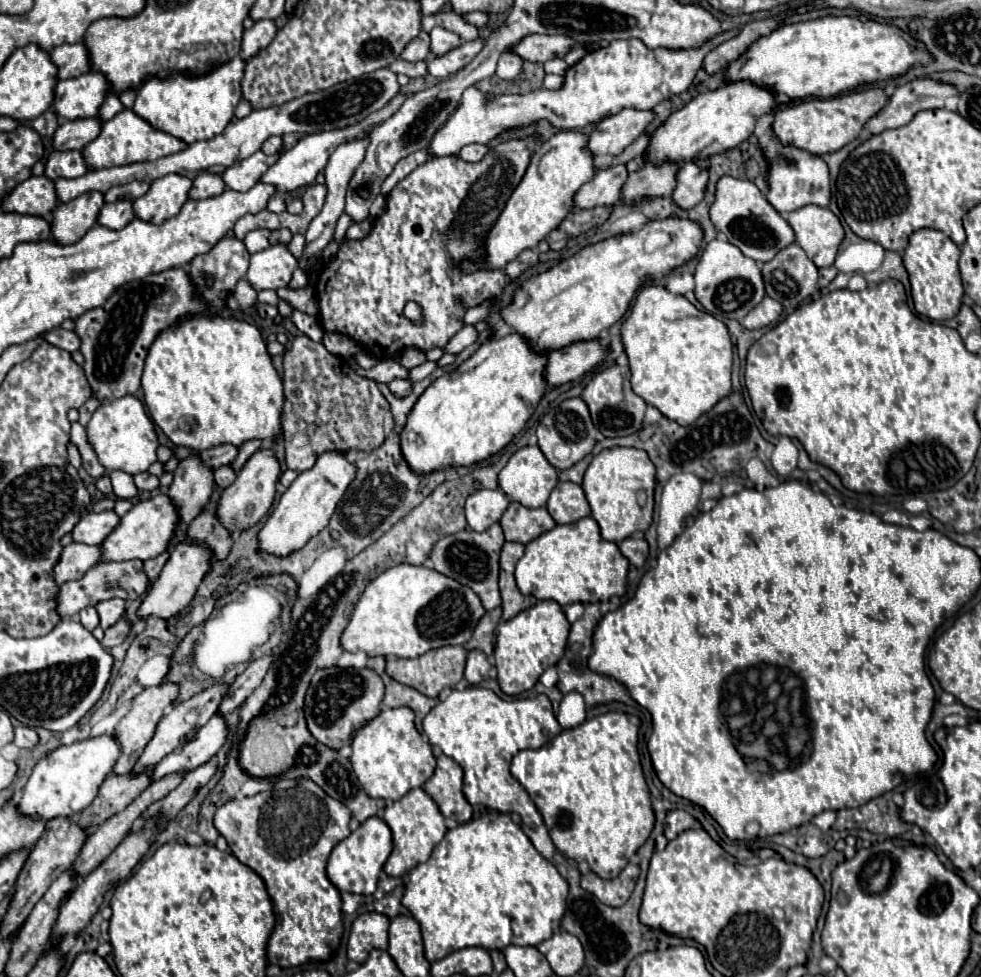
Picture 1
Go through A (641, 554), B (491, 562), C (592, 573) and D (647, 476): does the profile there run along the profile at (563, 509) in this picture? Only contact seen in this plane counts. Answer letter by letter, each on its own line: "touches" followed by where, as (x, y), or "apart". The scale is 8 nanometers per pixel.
A: apart
B: apart
C: touches (574, 521)
D: touches (586, 499)

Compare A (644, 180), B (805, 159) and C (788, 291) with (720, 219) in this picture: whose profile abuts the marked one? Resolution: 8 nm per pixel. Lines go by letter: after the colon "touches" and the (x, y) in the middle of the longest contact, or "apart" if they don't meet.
A: apart
B: touches (773, 206)
C: touches (778, 252)

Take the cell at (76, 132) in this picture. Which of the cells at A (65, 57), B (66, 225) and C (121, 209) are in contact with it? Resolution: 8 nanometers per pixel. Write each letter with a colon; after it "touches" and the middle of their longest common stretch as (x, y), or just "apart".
A: apart
B: apart
C: apart

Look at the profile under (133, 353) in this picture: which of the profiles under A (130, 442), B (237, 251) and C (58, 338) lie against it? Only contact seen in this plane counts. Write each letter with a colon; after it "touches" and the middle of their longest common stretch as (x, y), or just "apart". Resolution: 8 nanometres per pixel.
A: touches (118, 398)
B: touches (196, 289)
C: touches (78, 338)

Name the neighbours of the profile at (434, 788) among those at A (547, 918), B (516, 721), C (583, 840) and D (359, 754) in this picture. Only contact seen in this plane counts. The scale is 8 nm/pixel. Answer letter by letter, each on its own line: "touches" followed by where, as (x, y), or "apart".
A: touches (468, 821)
B: touches (462, 778)
C: apart
D: touches (432, 773)

